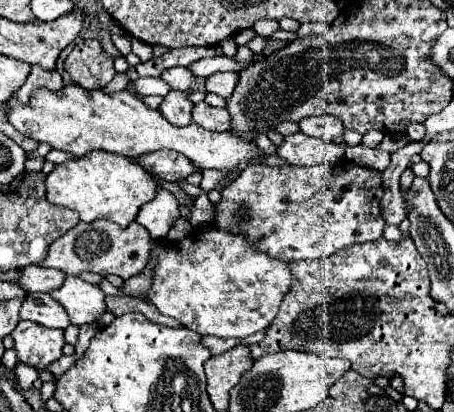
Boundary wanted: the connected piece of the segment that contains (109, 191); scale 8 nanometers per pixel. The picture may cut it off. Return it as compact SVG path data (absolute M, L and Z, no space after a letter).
M92 151L82 157L74 157L46 177L46 199L52 205L60 205L80 213L80 219L90 223L94 219L108 219L120 227L128 227L136 219L138 209L156 195L158 187L138 163L106 151Z

